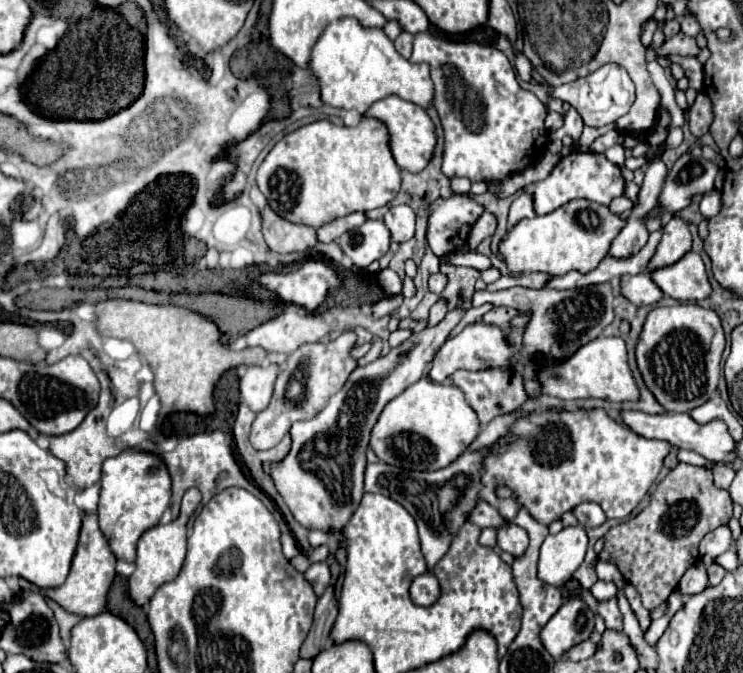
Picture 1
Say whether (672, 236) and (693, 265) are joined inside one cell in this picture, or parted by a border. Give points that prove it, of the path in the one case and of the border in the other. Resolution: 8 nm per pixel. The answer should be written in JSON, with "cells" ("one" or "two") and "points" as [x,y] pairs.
{"cells":"two","points":[[651,275],[655,270],[675,264],[687,252],[692,251]]}

